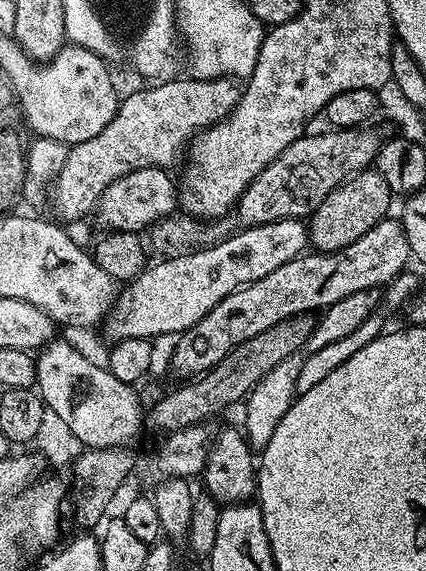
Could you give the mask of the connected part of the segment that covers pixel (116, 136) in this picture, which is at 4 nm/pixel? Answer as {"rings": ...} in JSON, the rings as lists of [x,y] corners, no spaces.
{"rings":[[[181,75],[176,79],[165,79],[160,83],[150,85],[153,85],[150,89],[137,89],[134,93],[127,94],[126,97],[124,94],[120,98],[115,119],[111,119],[111,123],[107,123],[107,127],[103,127],[103,131],[99,131],[95,139],[87,139],[70,148],[67,159],[63,167],[59,167],[51,186],[53,209],[62,217],[60,218],[62,222],[77,221],[80,217],[87,216],[88,213],[90,216],[96,210],[103,191],[107,191],[107,187],[115,183],[115,179],[123,179],[123,175],[131,171],[172,170],[172,165],[186,156],[189,142],[204,129],[209,129],[215,123],[219,123],[236,107],[241,97],[238,82],[232,77],[212,77],[208,81],[202,77]]]}

